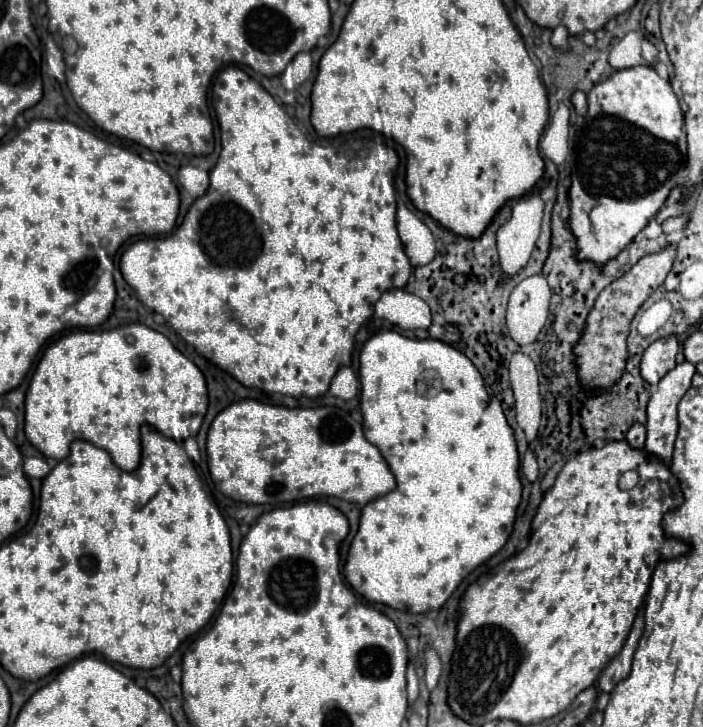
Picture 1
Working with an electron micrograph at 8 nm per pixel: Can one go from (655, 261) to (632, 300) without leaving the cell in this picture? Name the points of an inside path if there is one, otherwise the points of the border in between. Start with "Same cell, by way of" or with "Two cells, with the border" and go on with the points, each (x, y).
Same cell, by way of (642, 282)

